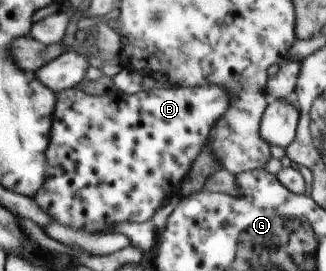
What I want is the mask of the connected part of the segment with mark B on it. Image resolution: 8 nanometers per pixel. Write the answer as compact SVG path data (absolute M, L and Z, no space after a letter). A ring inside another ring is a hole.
M217 85L204 87L167 86L139 91L132 95L125 94L115 88L105 91L99 96L88 95L83 93L81 89L78 90L77 87L55 93L55 106L53 107L48 147L44 150L44 179L38 188L38 192L34 194L32 199L56 223L93 234L111 233L110 231L122 222L142 223L143 220L149 220L153 216L153 212L169 196L179 193L177 192L177 186L179 186L179 182L182 182L181 178L186 176L195 158L202 152L202 148L205 147L205 142L207 142L209 129L226 112L229 104L230 91Z

